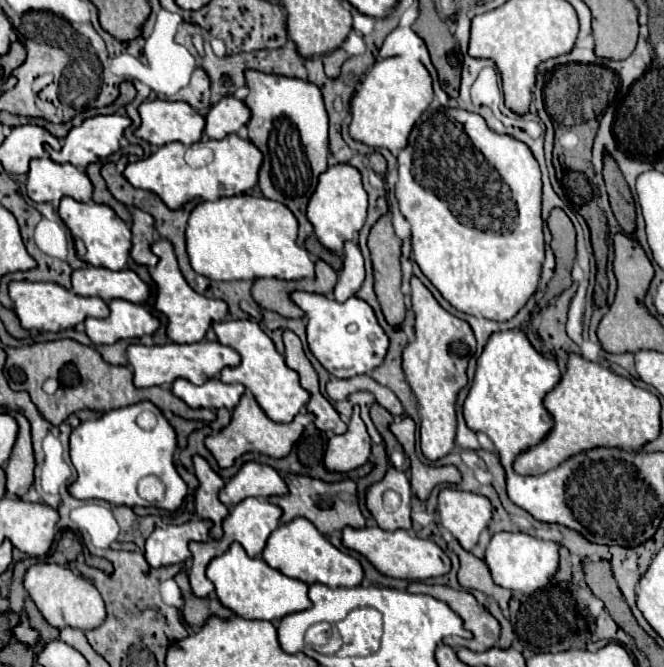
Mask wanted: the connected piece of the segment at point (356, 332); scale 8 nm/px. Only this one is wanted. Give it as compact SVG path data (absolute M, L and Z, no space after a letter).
M295 291L291 299L305 311L307 323L307 341L311 353L319 363L337 379L349 379L355 375L369 375L377 369L387 353L389 339L379 327L375 313L363 299L351 297L347 303L337 303L331 295L315 295L305 291Z

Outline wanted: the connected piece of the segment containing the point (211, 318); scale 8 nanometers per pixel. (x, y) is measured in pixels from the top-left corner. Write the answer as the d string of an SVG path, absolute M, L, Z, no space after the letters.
M159 239L151 245L151 251L159 257L159 263L153 271L153 281L157 285L157 301L155 301L155 309L161 311L167 319L167 337L175 343L197 343L205 337L207 329L217 323L223 321L227 317L227 303L223 303L221 299L209 299L205 295L199 295L197 291L193 291L183 273L179 271L175 253L173 253L173 245L167 239Z

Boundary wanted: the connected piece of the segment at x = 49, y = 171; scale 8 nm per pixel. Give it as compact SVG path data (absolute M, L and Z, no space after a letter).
M33 159L27 177L27 195L35 203L57 203L65 195L85 203L93 195L87 173L69 163L59 165L51 159Z

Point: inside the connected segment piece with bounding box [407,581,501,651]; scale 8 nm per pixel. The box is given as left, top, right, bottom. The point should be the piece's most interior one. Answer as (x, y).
(485, 628)

